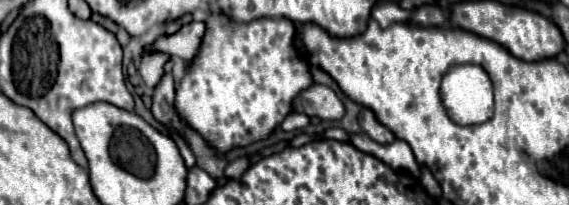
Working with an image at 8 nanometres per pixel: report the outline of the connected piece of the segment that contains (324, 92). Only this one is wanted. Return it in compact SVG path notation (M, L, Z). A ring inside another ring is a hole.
M317 83L307 91L303 91L299 95L299 101L295 99L293 107L299 113L307 113L309 117L317 115L319 119L327 119L327 121L337 121L345 113L345 107L341 99L335 95L335 91L327 85L317 85Z

